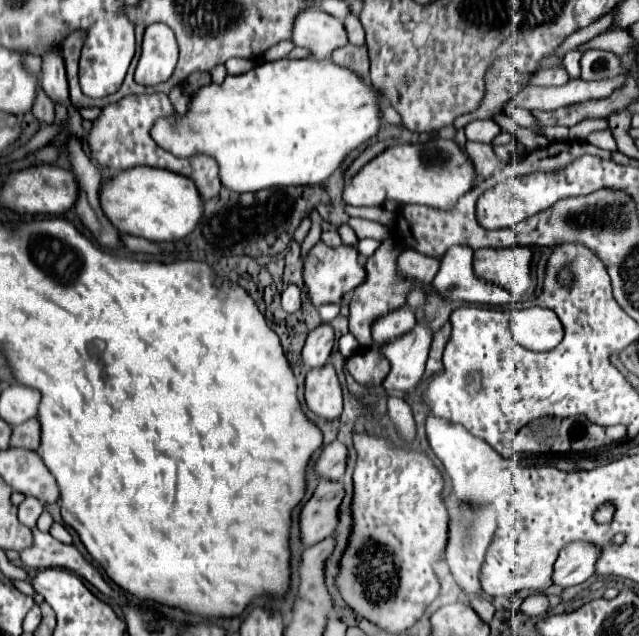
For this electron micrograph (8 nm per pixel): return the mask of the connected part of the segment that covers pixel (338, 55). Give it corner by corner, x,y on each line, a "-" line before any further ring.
346,44
342,48
338,48
332,54
332,62
346,66
350,70
354,70
356,74
368,78
368,68
370,68
370,60
368,60
368,48
366,46
354,46
354,44

